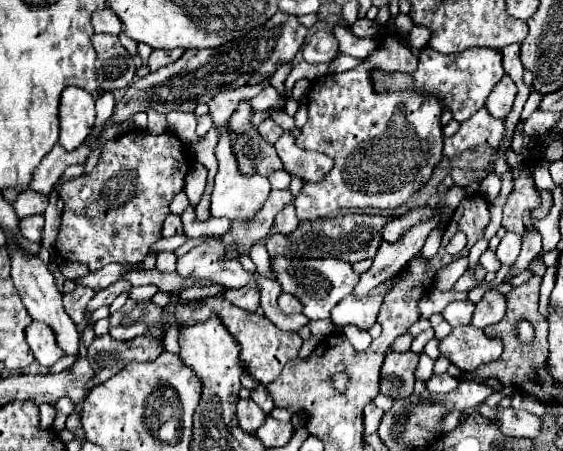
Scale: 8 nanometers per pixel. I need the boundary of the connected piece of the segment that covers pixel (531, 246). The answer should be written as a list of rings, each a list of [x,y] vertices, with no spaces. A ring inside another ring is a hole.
[[[526,229],[526,233],[522,235],[522,251],[520,251],[516,263],[512,265],[512,273],[508,275],[508,279],[510,279],[512,275],[516,275],[516,273],[522,273],[522,271],[528,267],[528,263],[530,263],[540,251],[542,251],[542,237],[540,237],[540,233],[532,231],[532,229]]]

